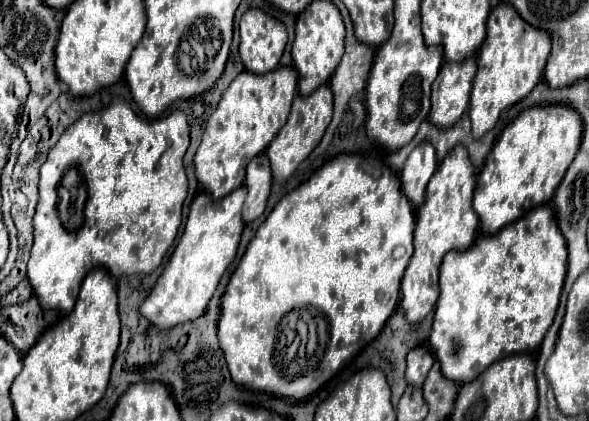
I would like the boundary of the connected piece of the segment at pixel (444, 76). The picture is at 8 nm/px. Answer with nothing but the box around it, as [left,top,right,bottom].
[428,58,476,128]

